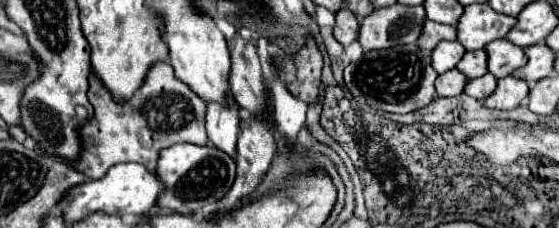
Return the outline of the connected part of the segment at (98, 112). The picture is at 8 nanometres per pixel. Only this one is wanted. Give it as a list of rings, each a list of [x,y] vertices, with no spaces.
[[[169,56],[163,61],[154,63],[148,69],[138,93],[134,93],[132,99],[126,99],[122,103],[118,103],[112,97],[112,93],[104,87],[104,83],[100,81],[100,77],[96,77],[94,71],[90,71],[88,83],[90,83],[90,103],[94,107],[94,115],[80,129],[82,151],[78,159],[64,161],[62,157],[50,157],[48,153],[44,153],[44,149],[40,149],[40,145],[34,145],[36,153],[66,163],[82,171],[90,179],[98,179],[112,165],[128,163],[128,161],[140,163],[148,171],[154,171],[158,153],[176,143],[194,143],[194,145],[208,143],[206,129],[204,129],[206,103],[196,93],[192,93],[188,85],[176,79]]]

